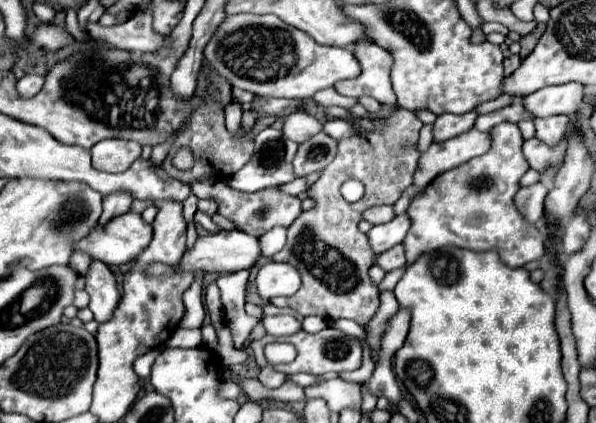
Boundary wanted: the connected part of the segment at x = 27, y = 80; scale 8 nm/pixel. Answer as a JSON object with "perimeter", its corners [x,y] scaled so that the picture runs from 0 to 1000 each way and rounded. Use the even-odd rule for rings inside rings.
{"perimeter":[[[39,177],[29,191],[29,215],[35,229],[55,229],[59,220],[65,220],[72,206],[72,182],[69,177]]]}

